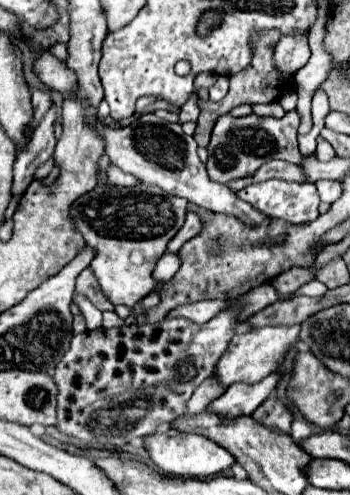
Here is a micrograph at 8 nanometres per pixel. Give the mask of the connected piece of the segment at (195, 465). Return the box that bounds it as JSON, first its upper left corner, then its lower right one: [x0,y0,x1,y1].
[146,430,236,478]

